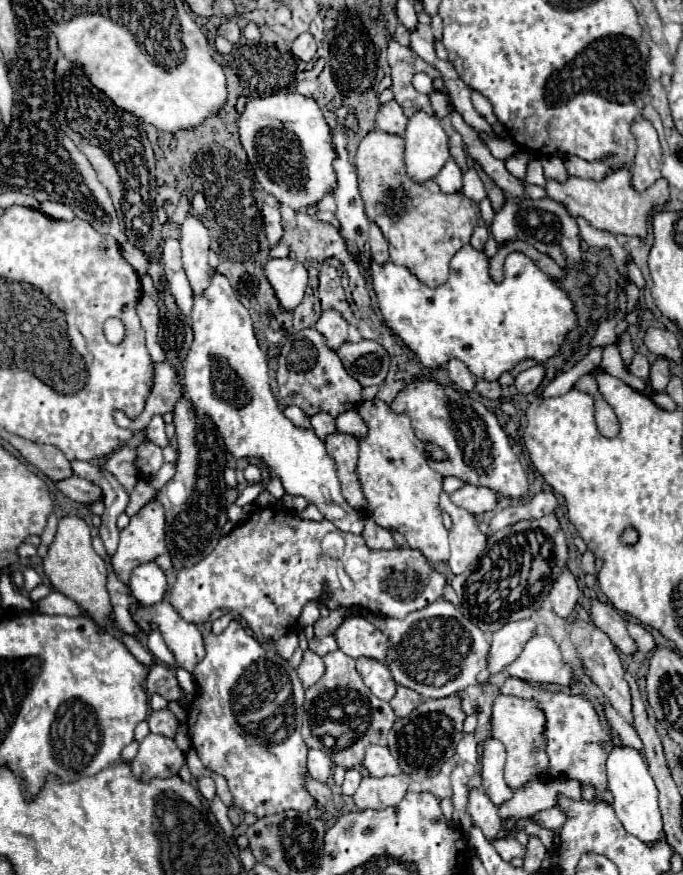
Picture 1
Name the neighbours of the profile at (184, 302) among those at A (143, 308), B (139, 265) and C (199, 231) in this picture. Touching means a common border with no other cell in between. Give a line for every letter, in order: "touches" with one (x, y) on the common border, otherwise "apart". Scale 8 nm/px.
A: apart
B: apart
C: touches (189, 282)

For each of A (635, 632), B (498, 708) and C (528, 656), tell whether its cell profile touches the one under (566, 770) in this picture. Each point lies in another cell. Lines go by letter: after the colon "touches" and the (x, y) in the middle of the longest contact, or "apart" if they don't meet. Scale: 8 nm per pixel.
A: apart
B: touches (544, 717)
C: touches (521, 678)

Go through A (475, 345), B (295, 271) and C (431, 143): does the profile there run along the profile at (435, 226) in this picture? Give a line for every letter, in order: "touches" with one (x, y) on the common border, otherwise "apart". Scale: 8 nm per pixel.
A: touches (421, 280)
B: apart
C: touches (406, 166)

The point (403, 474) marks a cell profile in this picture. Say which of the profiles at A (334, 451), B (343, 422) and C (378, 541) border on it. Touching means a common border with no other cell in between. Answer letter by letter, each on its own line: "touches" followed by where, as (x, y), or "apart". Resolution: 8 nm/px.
A: touches (358, 476)
B: touches (365, 424)
C: touches (377, 523)

